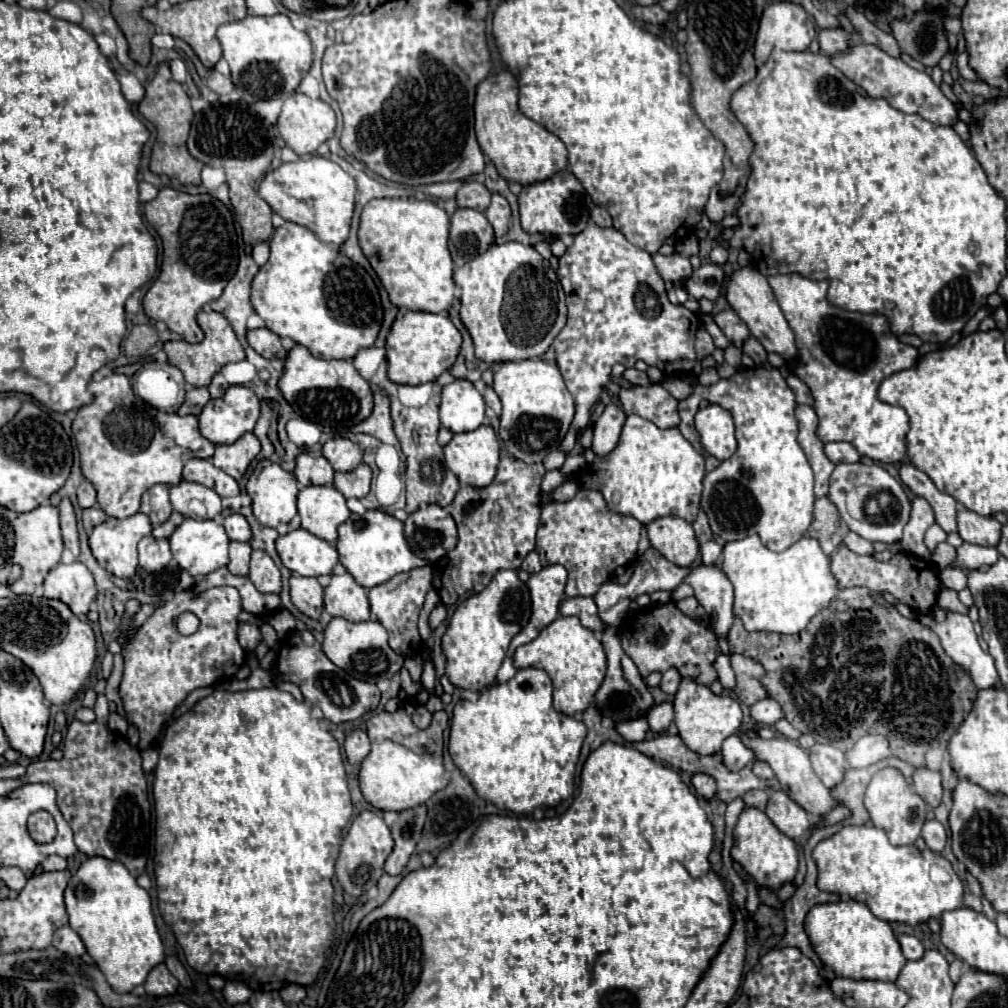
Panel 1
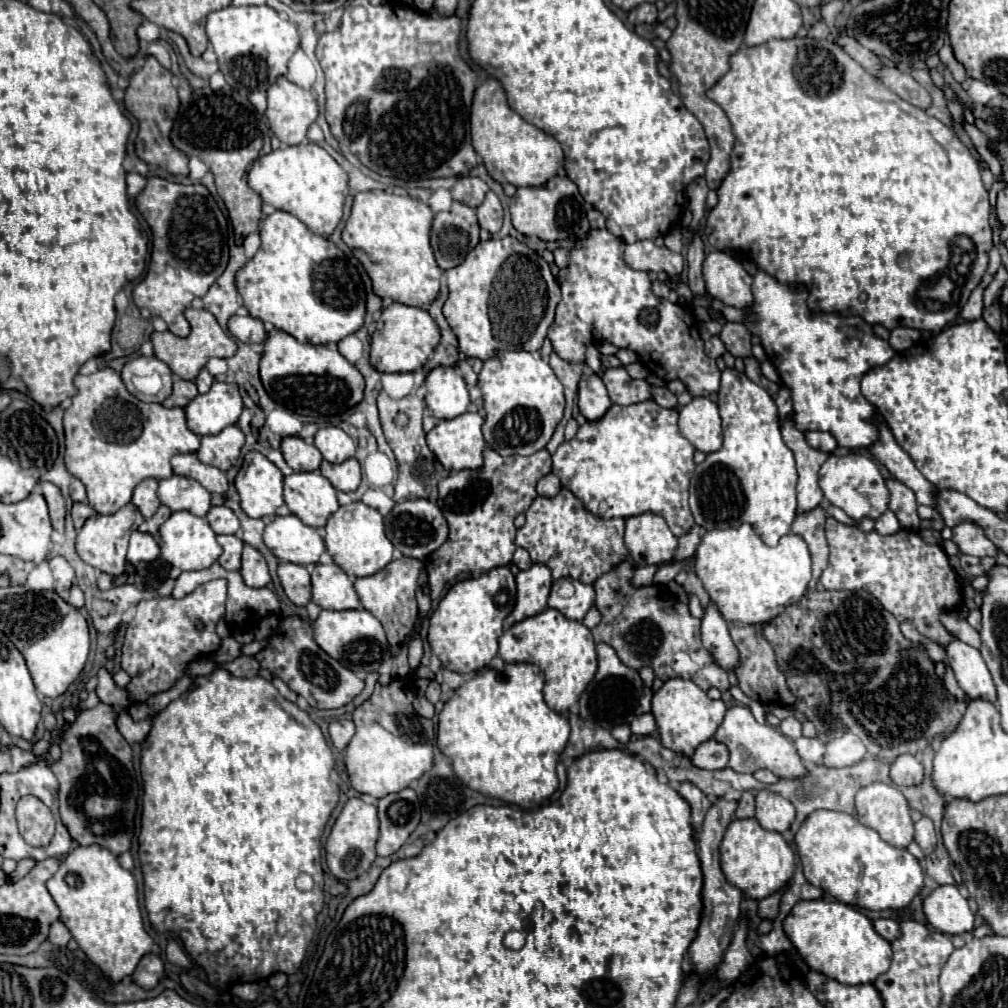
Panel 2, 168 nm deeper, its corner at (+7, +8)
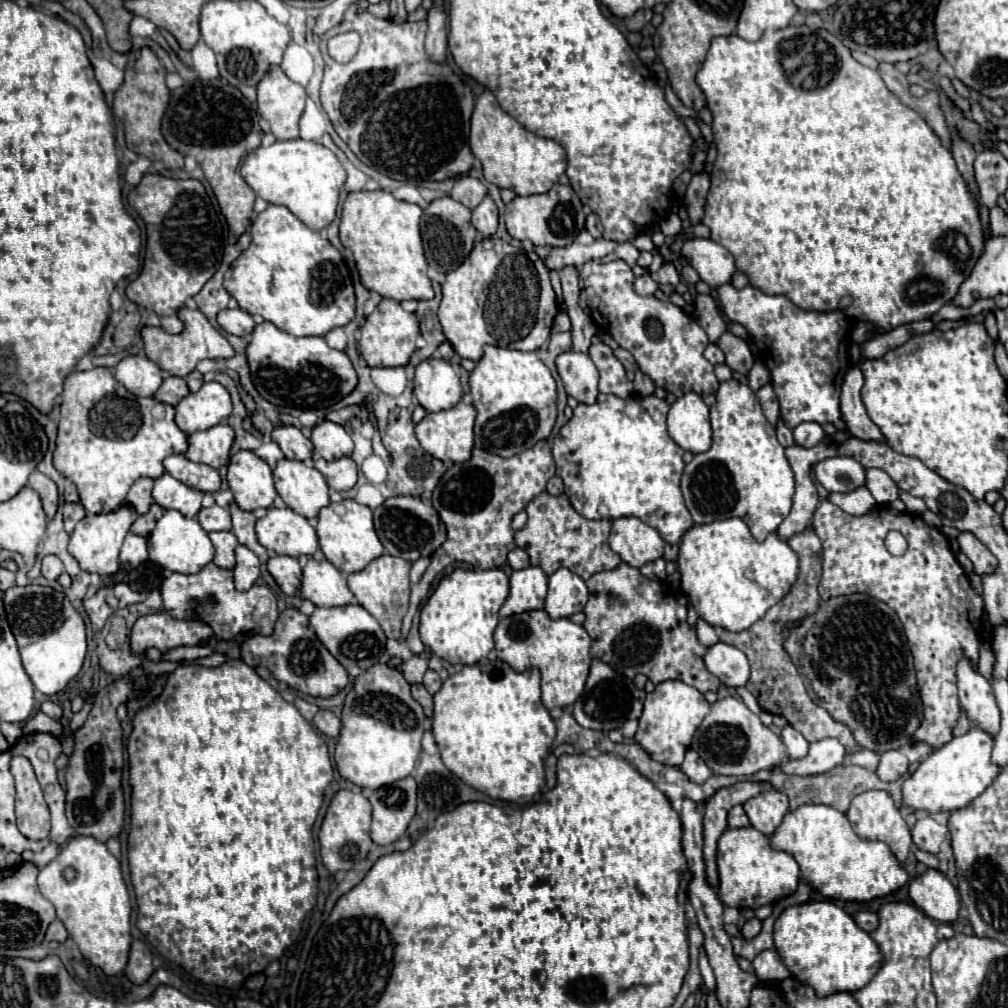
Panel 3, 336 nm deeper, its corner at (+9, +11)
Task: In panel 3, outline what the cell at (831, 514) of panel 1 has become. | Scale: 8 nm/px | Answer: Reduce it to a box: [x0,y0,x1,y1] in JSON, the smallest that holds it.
[720,525,856,749]

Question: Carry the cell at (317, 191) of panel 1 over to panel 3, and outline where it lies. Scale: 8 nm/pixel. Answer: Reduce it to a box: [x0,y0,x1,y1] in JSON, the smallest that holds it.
[240,139,346,231]

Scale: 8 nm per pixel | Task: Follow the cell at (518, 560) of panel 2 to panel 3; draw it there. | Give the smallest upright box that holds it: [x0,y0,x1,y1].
[508,547,530,569]

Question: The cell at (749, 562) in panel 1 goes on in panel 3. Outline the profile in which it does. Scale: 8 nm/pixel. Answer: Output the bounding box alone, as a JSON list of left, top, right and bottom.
[678,519,800,631]

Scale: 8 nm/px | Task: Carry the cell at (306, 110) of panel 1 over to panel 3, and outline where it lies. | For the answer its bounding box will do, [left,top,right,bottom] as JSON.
[258,65,306,139]

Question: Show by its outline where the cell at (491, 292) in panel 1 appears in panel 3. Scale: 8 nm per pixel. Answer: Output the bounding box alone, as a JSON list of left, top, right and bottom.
[438,237,558,361]

